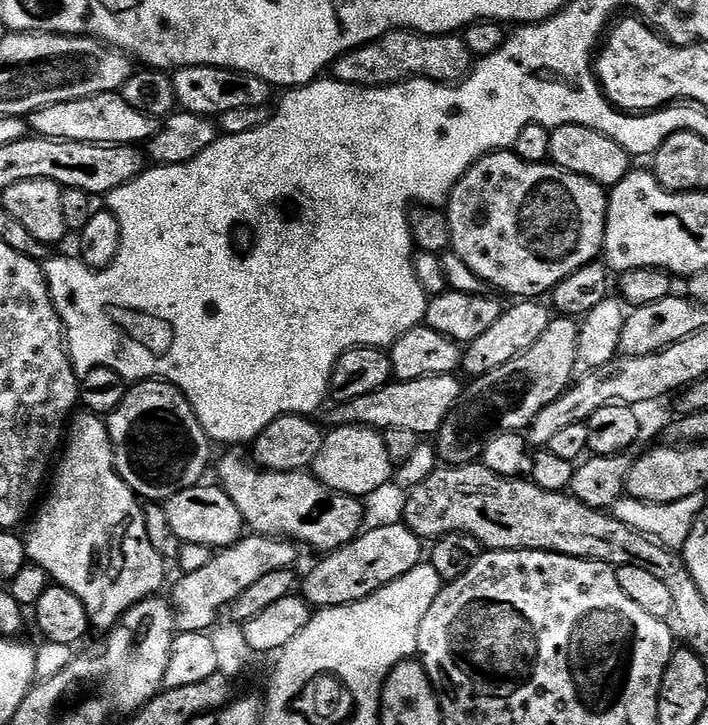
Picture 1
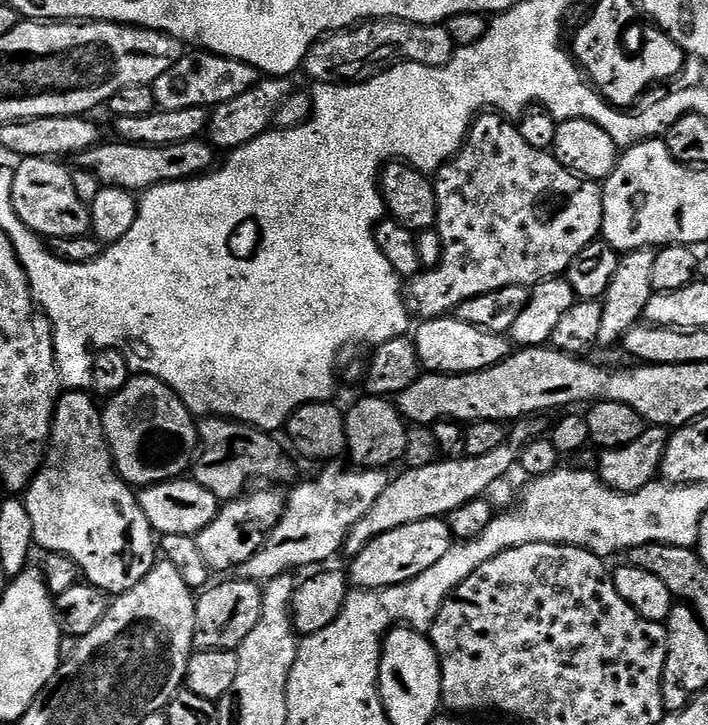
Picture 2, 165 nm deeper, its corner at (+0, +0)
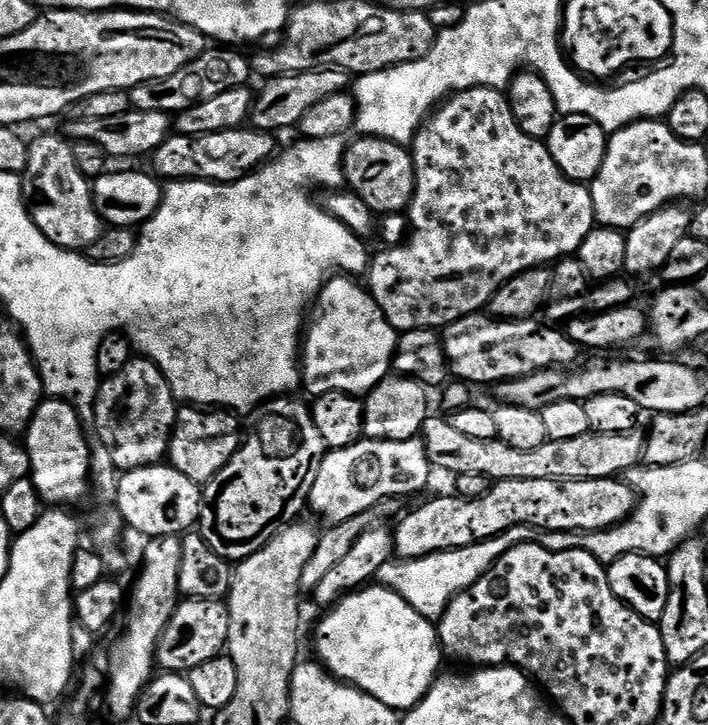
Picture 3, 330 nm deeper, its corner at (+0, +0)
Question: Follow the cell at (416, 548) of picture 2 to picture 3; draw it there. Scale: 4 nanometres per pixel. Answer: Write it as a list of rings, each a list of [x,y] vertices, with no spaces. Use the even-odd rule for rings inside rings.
[[[623,479],[610,480],[535,480],[534,482],[514,482],[498,480],[486,494],[467,500],[455,494],[436,496],[413,512],[405,511],[399,517],[400,525],[394,528],[394,552],[401,560],[413,560],[429,556],[435,552],[445,552],[455,548],[465,548],[502,534],[511,528],[526,527],[545,532],[601,532],[621,524],[636,508],[636,492]]]

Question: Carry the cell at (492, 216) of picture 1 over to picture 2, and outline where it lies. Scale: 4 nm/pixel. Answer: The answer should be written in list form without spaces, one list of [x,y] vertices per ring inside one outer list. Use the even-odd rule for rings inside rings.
[[[485,110],[473,119],[472,126],[468,129],[468,137],[464,139],[459,152],[451,160],[446,161],[441,168],[436,169],[434,183],[438,198],[438,218],[434,231],[440,235],[442,254],[436,268],[421,271],[420,275],[411,277],[406,284],[406,299],[411,311],[415,315],[417,312],[420,320],[433,320],[435,316],[447,316],[462,301],[469,300],[478,294],[490,294],[490,290],[502,290],[502,286],[518,286],[519,284],[535,286],[543,280],[549,280],[552,276],[563,277],[567,273],[570,262],[574,262],[574,258],[578,255],[578,250],[582,250],[582,246],[586,246],[601,235],[603,187],[597,181],[588,180],[584,176],[566,170],[556,161],[551,151],[543,152],[530,146],[526,138],[522,138],[519,127],[511,119],[505,118],[495,110]]]

